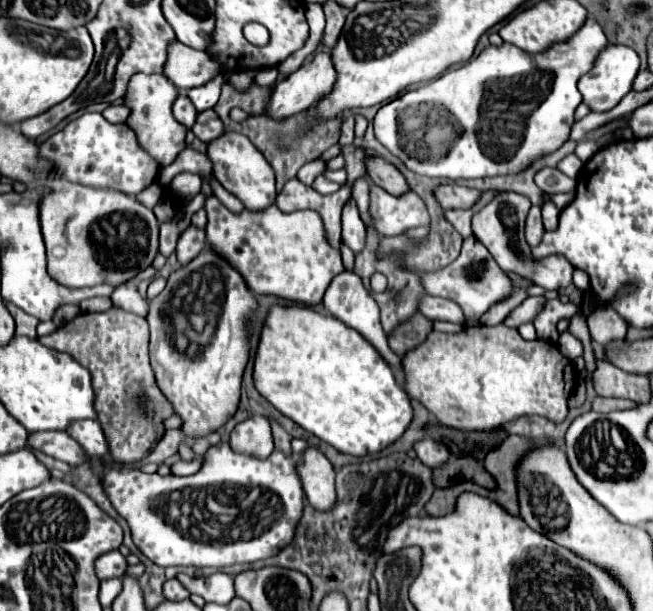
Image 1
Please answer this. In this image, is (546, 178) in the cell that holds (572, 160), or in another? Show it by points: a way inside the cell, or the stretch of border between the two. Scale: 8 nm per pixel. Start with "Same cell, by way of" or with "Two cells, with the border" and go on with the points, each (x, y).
Two cells, with the border (557, 168), (559, 168), (563, 173), (565, 173), (565, 175), (568, 175), (569, 177), (572, 177), (574, 180), (576, 180)

